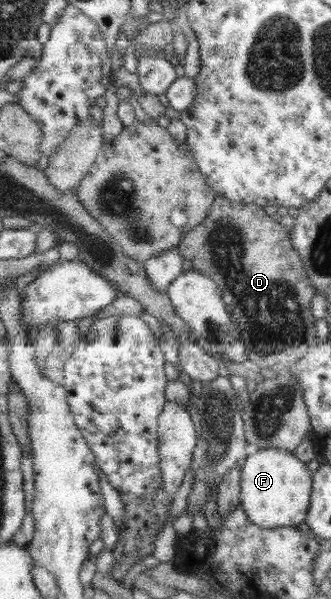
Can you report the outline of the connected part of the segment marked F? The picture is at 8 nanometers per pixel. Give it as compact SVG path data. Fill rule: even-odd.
M265 448L257 451L244 462L241 472L240 504L249 515L249 520L261 528L296 527L305 522L312 503L314 474L309 472L307 464L294 453L284 449Z

